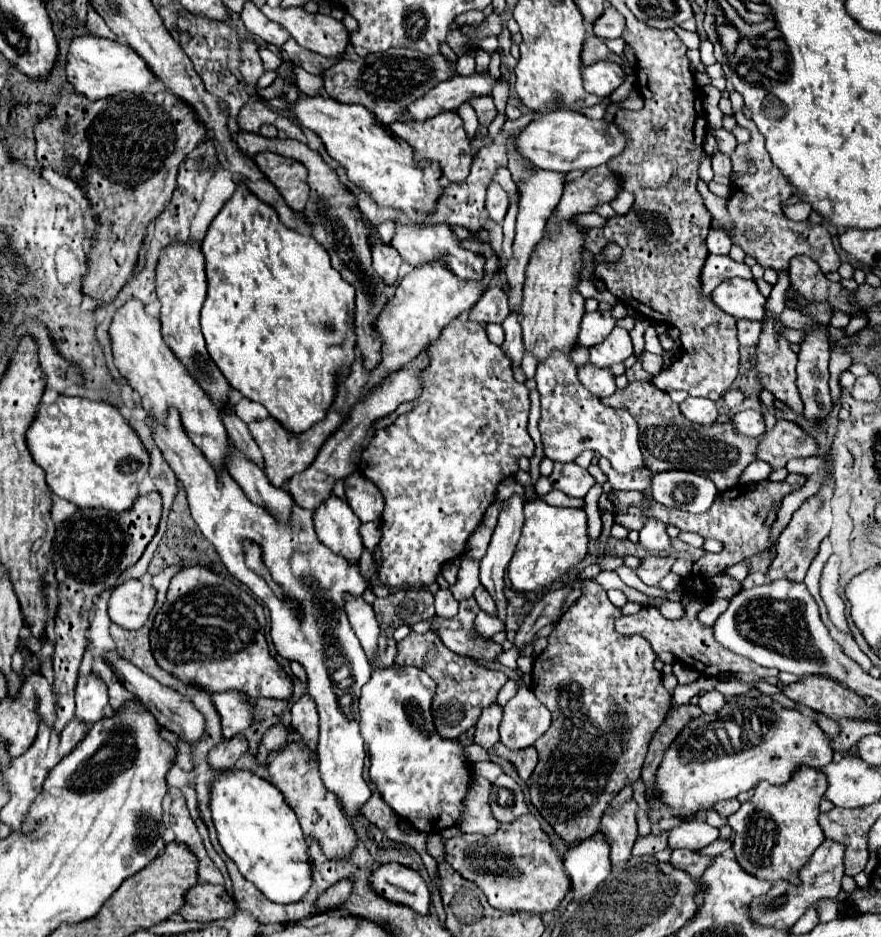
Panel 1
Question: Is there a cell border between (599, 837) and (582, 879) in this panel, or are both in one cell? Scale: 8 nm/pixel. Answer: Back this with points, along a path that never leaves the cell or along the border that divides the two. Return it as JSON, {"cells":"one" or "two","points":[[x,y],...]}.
{"cells":"one","points":[[590,856]]}

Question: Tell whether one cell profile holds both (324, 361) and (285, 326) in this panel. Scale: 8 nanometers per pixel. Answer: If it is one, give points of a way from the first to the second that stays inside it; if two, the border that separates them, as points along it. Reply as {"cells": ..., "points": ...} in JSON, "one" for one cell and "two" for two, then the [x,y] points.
{"cells":"one","points":[[317,346]]}

